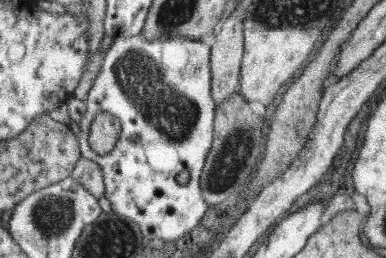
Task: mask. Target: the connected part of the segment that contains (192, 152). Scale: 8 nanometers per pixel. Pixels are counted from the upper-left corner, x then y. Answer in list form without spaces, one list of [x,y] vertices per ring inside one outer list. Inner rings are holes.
[[[143,34],[117,36],[88,91],[87,114],[78,123],[82,155],[103,167],[105,197],[113,211],[138,223],[148,241],[161,239],[163,242],[177,242],[177,239],[193,231],[209,211],[210,205],[201,187],[201,174],[213,147],[218,108],[213,99],[211,57],[212,46],[187,36],[161,36],[155,40],[149,40]],[[99,111],[119,119],[122,128],[113,149],[102,156],[97,155],[89,145],[91,123]]]

